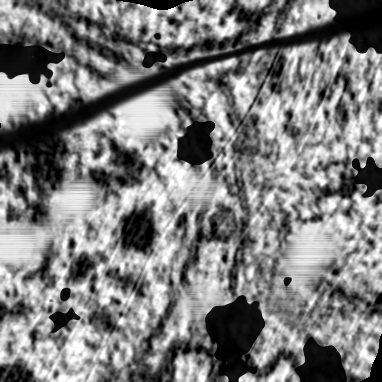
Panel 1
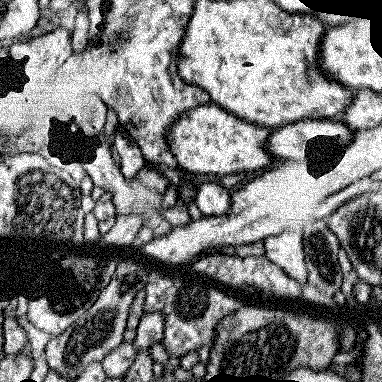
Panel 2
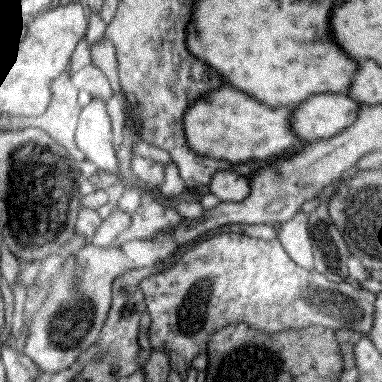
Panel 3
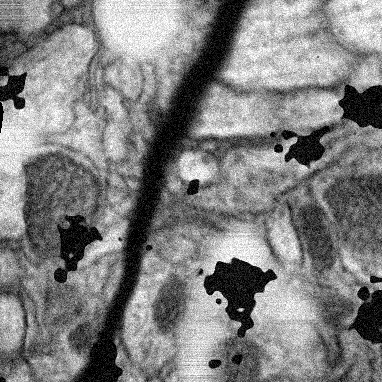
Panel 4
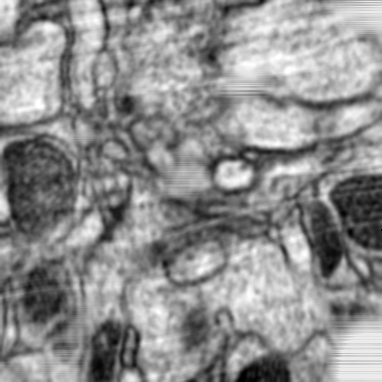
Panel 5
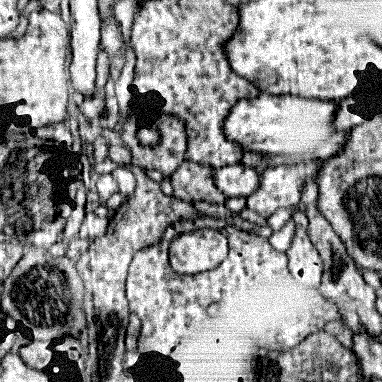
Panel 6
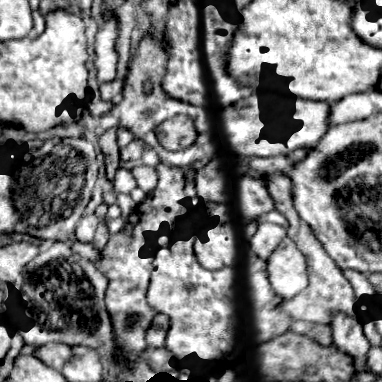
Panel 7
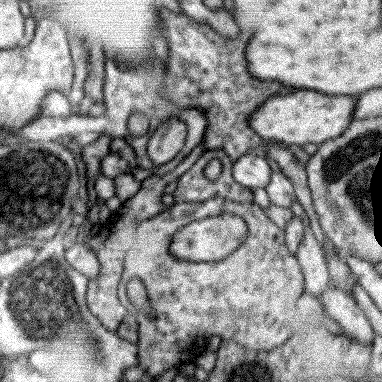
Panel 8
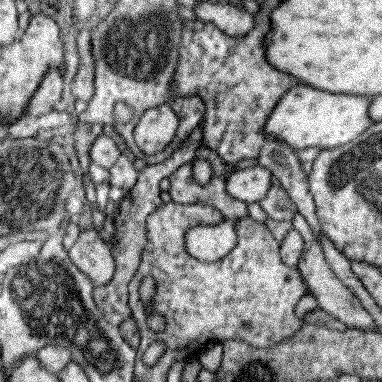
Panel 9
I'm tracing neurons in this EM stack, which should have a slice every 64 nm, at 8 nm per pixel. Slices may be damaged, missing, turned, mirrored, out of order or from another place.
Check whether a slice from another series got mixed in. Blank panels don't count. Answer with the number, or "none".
1

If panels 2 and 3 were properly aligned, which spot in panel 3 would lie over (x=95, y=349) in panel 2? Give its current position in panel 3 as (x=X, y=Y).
(x=109, y=373)

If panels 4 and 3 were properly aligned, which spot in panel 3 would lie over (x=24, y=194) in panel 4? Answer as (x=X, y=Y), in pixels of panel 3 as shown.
(x=4, y=180)

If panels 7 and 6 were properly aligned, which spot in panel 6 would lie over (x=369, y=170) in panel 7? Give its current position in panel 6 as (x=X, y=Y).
(x=381, y=169)

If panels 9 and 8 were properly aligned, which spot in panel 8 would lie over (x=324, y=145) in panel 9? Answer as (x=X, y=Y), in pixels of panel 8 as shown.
(x=320, y=140)

